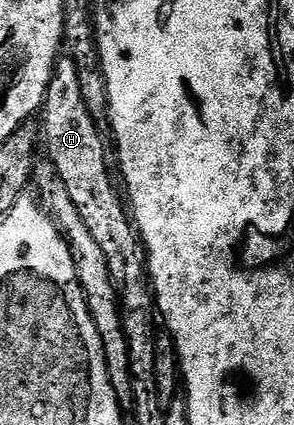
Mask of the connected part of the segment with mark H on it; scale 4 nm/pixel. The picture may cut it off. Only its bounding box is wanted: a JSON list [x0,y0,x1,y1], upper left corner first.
[41,55,157,313]

